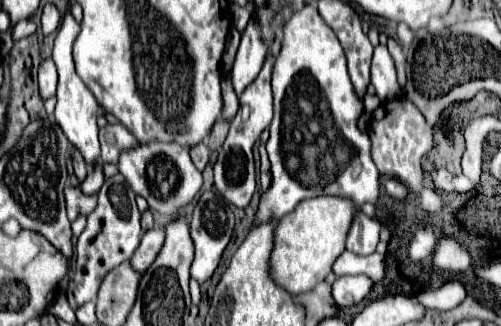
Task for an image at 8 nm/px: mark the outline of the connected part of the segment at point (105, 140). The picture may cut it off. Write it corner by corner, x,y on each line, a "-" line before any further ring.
120,123
100,129
100,155
104,163
118,163
120,151
136,145
138,141
134,139
134,135
130,135
130,131
126,131
126,127
122,127

